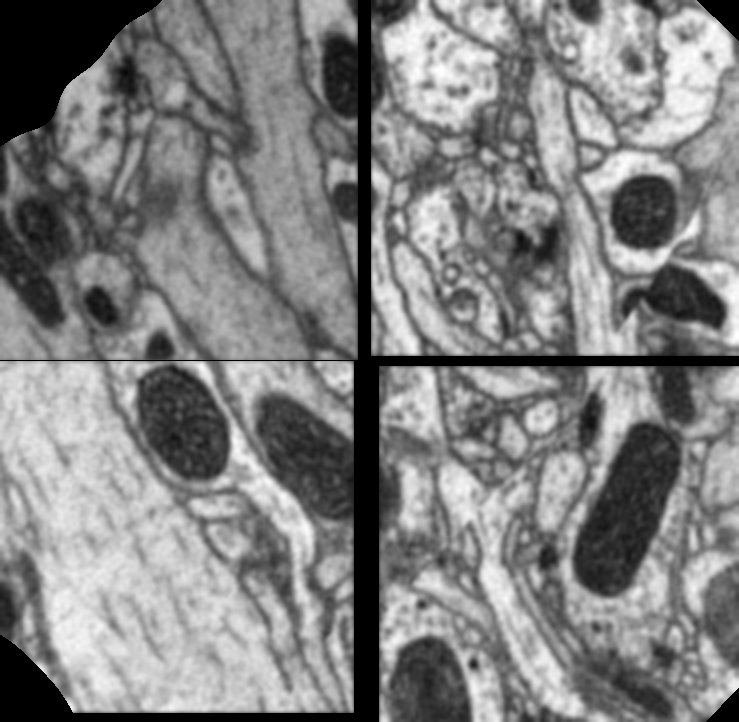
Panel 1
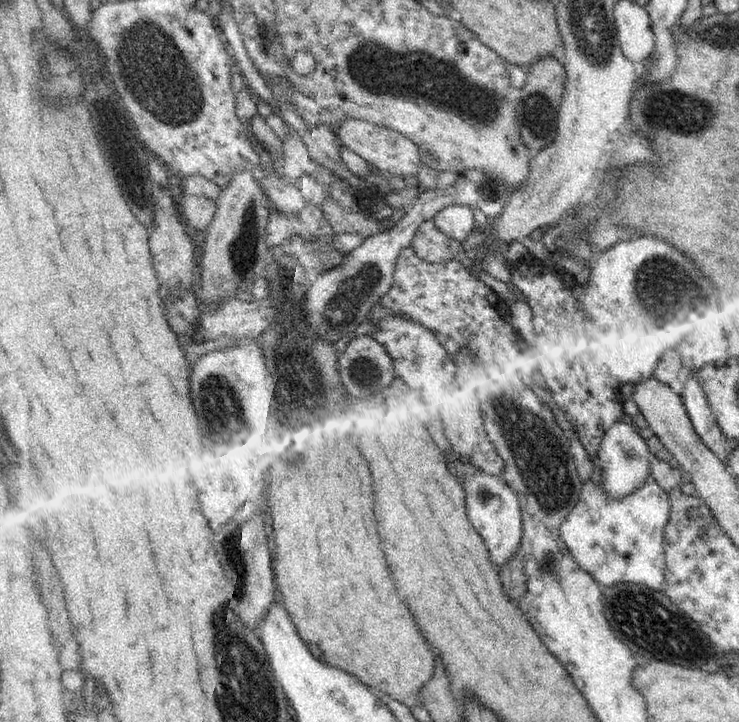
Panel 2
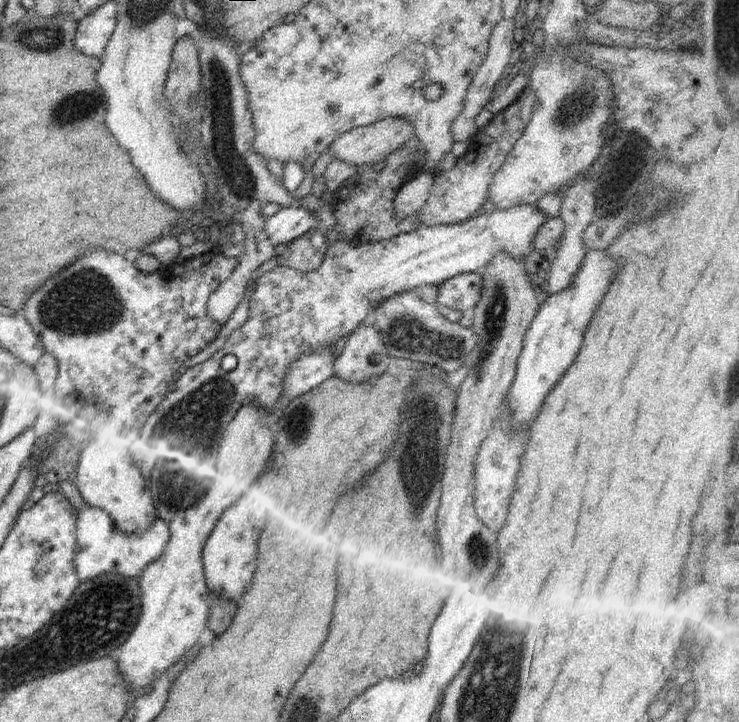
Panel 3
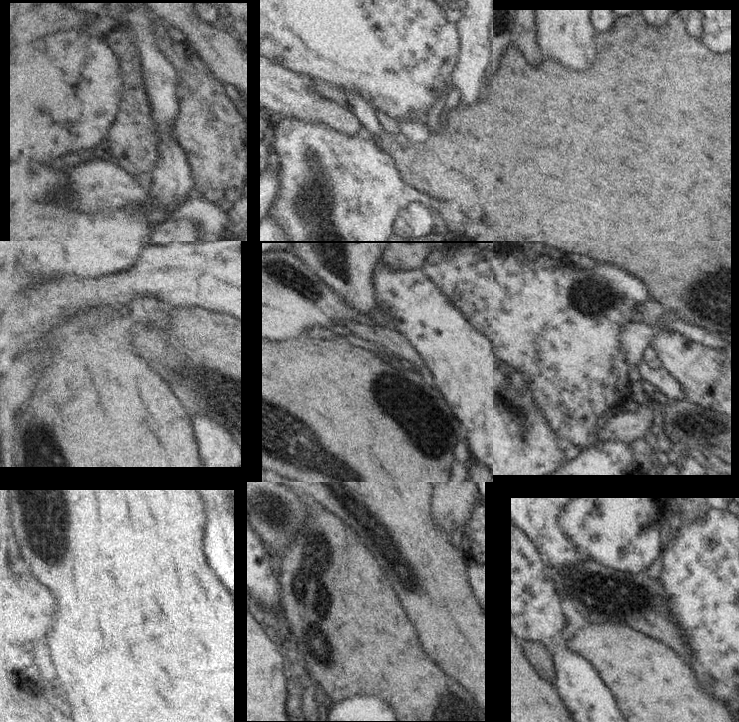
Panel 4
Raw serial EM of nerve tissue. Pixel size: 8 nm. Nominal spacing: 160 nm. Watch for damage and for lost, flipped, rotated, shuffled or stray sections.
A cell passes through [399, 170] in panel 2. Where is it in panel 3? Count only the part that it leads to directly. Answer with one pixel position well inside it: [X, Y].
[369, 144]

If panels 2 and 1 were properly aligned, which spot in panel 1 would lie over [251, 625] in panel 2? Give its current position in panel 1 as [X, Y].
[97, 271]

